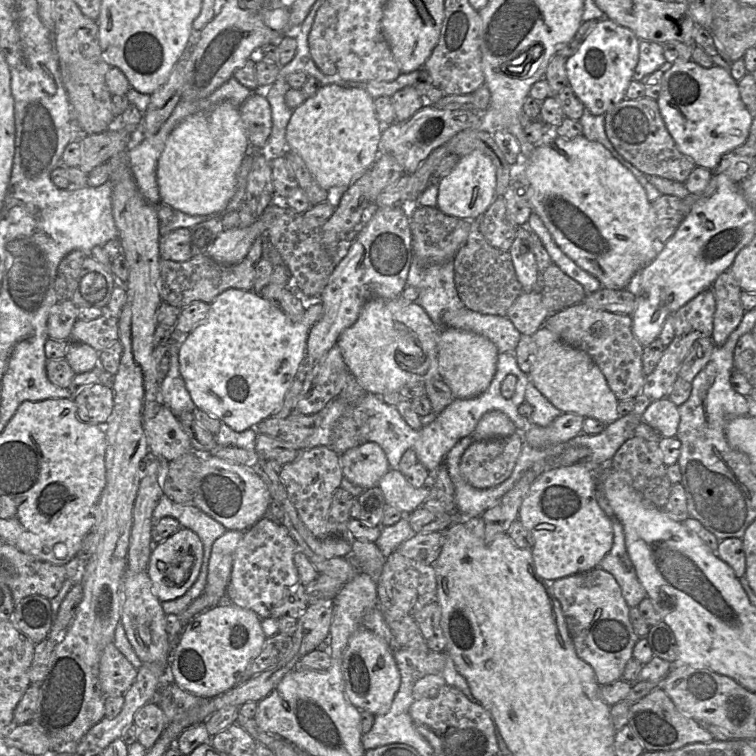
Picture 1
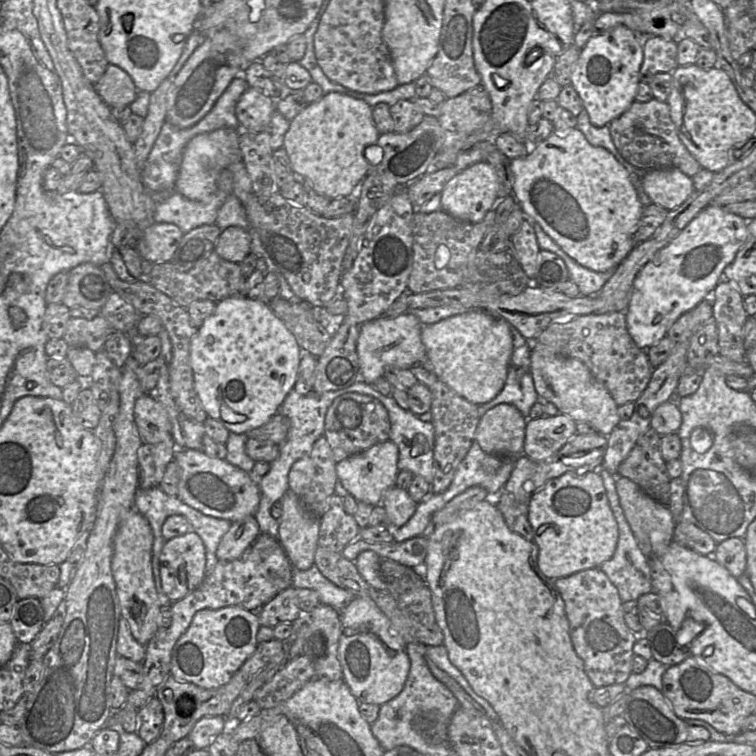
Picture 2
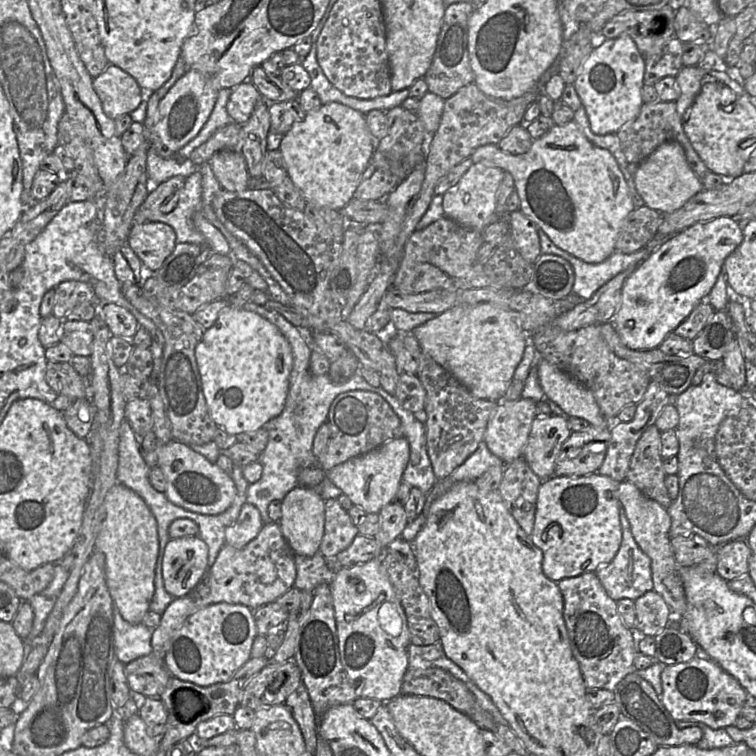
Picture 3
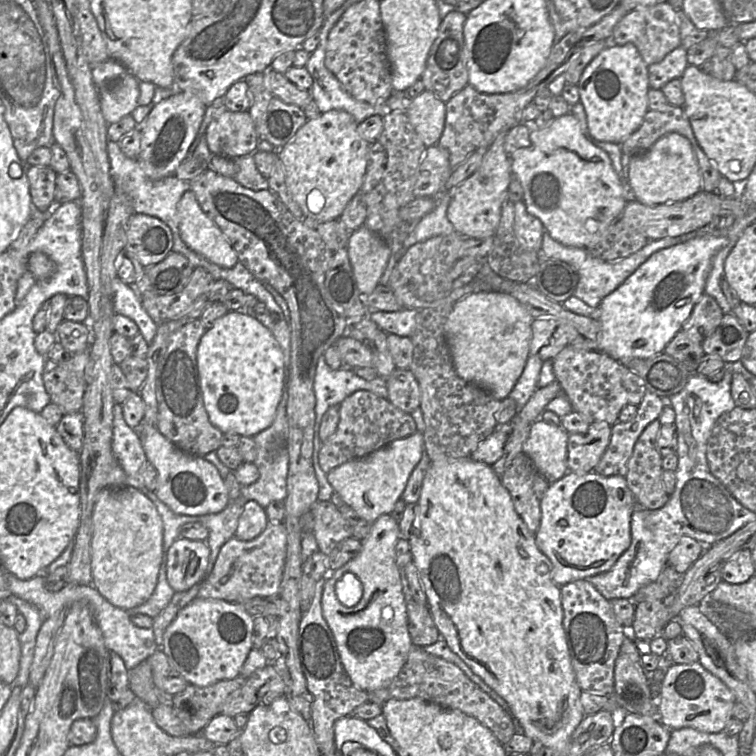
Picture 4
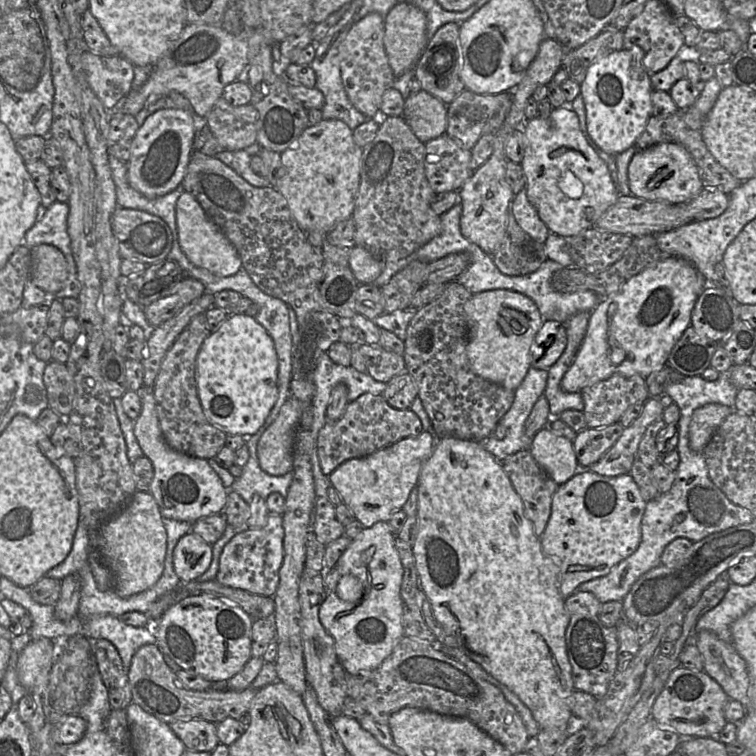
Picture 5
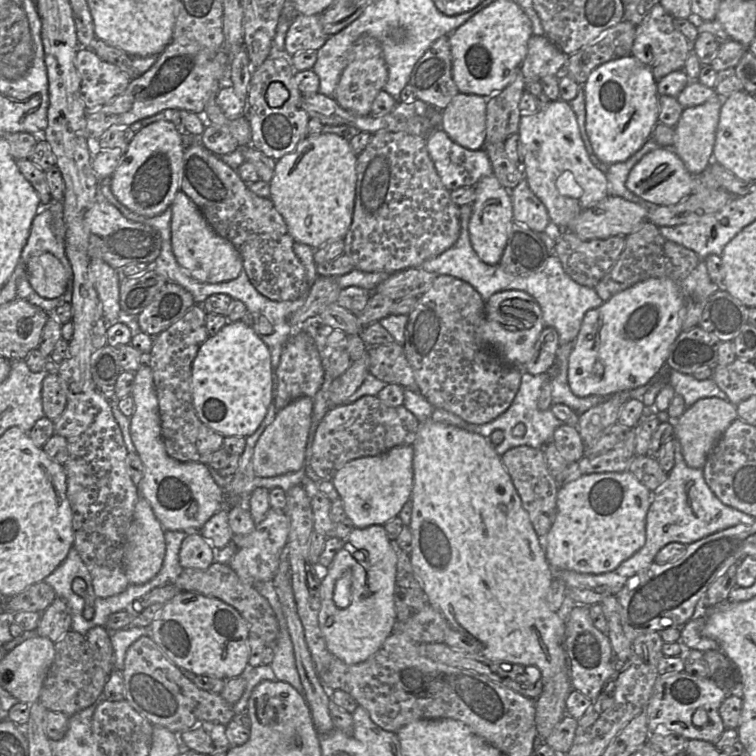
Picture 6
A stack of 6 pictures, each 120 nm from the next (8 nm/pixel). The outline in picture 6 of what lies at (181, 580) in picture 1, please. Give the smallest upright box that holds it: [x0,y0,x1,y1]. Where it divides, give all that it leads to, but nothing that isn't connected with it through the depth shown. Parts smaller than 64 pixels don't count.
[179,533,214,569]

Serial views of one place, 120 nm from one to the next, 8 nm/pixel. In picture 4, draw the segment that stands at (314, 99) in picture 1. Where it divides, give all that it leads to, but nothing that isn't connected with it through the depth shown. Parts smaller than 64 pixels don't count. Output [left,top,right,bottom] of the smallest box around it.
[277,110,371,222]

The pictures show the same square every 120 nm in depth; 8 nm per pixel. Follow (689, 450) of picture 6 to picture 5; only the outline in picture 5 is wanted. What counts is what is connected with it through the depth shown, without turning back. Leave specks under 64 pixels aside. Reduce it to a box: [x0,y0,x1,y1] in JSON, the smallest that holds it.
[689,404,734,452]

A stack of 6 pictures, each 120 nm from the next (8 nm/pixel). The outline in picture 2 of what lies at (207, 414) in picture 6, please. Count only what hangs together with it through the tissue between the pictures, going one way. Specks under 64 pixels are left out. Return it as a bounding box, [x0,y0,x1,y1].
[190,297,300,434]

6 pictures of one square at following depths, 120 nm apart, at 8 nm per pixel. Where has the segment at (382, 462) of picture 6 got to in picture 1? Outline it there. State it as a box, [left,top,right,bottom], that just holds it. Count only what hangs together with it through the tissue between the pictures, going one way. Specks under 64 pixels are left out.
[340,442,390,489]

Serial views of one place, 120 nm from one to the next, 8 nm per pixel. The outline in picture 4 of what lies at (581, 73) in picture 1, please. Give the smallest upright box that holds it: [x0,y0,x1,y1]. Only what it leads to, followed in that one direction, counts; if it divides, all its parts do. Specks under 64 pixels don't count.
[577,43,648,144]

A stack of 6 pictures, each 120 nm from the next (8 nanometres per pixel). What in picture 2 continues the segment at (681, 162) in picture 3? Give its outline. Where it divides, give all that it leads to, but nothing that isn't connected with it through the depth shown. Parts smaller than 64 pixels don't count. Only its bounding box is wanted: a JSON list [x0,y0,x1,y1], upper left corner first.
[641,168,695,211]

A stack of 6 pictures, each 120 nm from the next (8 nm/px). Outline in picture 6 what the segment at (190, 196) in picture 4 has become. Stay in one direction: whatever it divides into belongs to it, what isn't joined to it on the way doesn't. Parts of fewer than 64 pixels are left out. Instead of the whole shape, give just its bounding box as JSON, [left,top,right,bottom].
[171,190,244,283]

